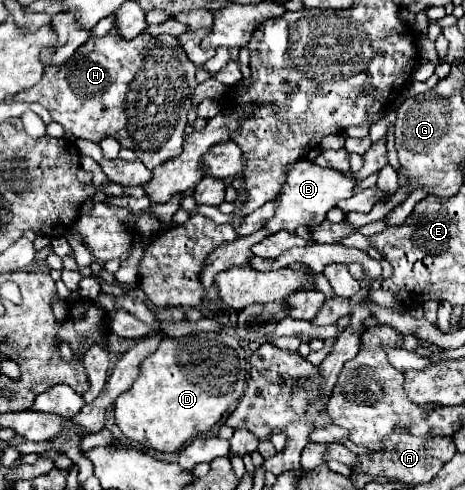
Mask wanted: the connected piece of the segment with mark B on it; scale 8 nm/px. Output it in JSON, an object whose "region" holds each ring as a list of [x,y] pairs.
{"region":[[[307,159],[297,161],[287,171],[287,185],[281,191],[281,195],[277,197],[279,207],[277,207],[273,219],[267,221],[265,229],[269,229],[271,233],[281,231],[281,229],[295,233],[297,227],[301,227],[301,225],[305,225],[305,227],[319,225],[325,221],[325,215],[331,207],[335,207],[339,201],[349,199],[353,195],[357,185],[359,185],[359,181],[351,173],[339,173],[335,169],[323,169],[323,167],[319,167]]]}

